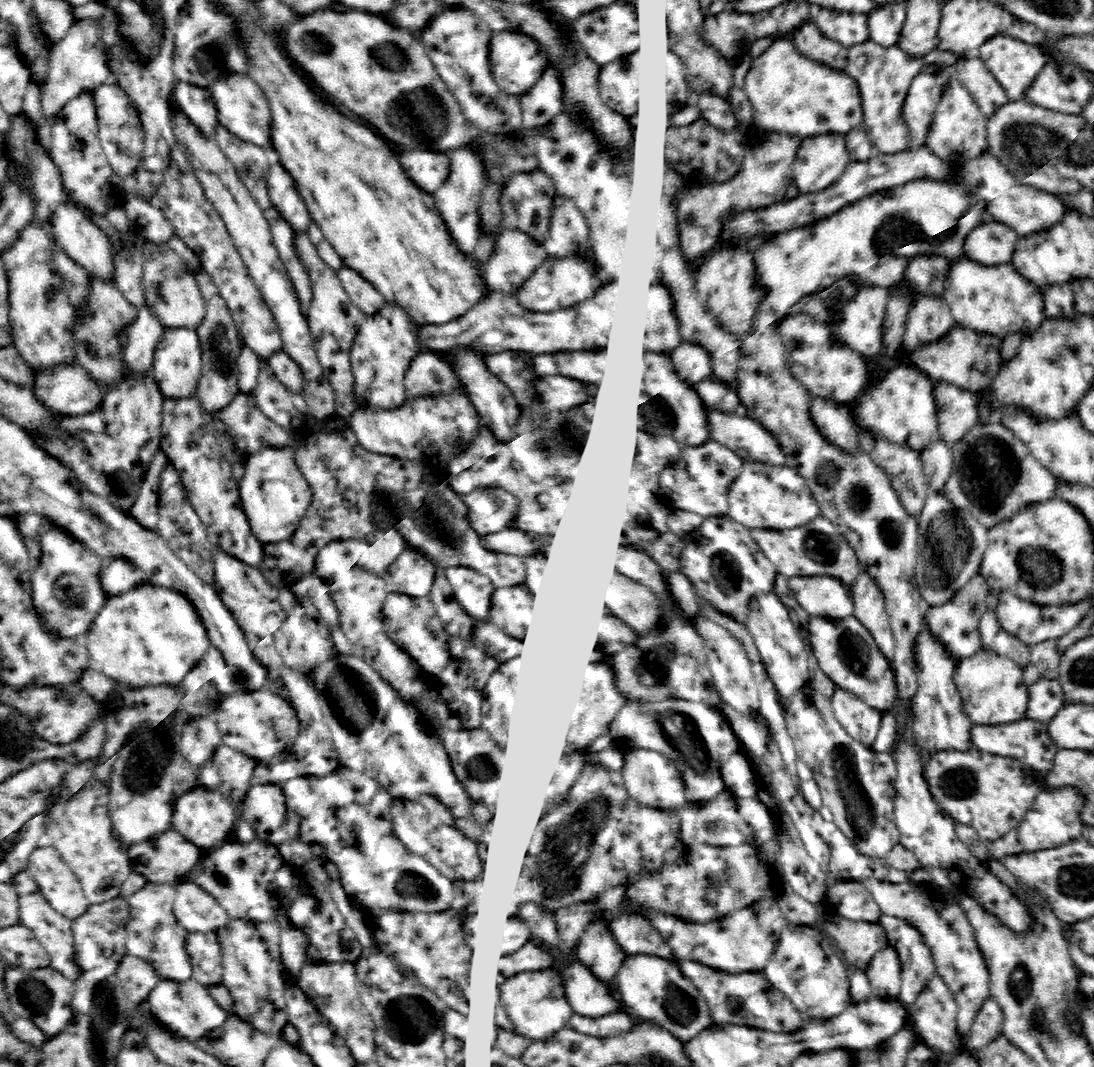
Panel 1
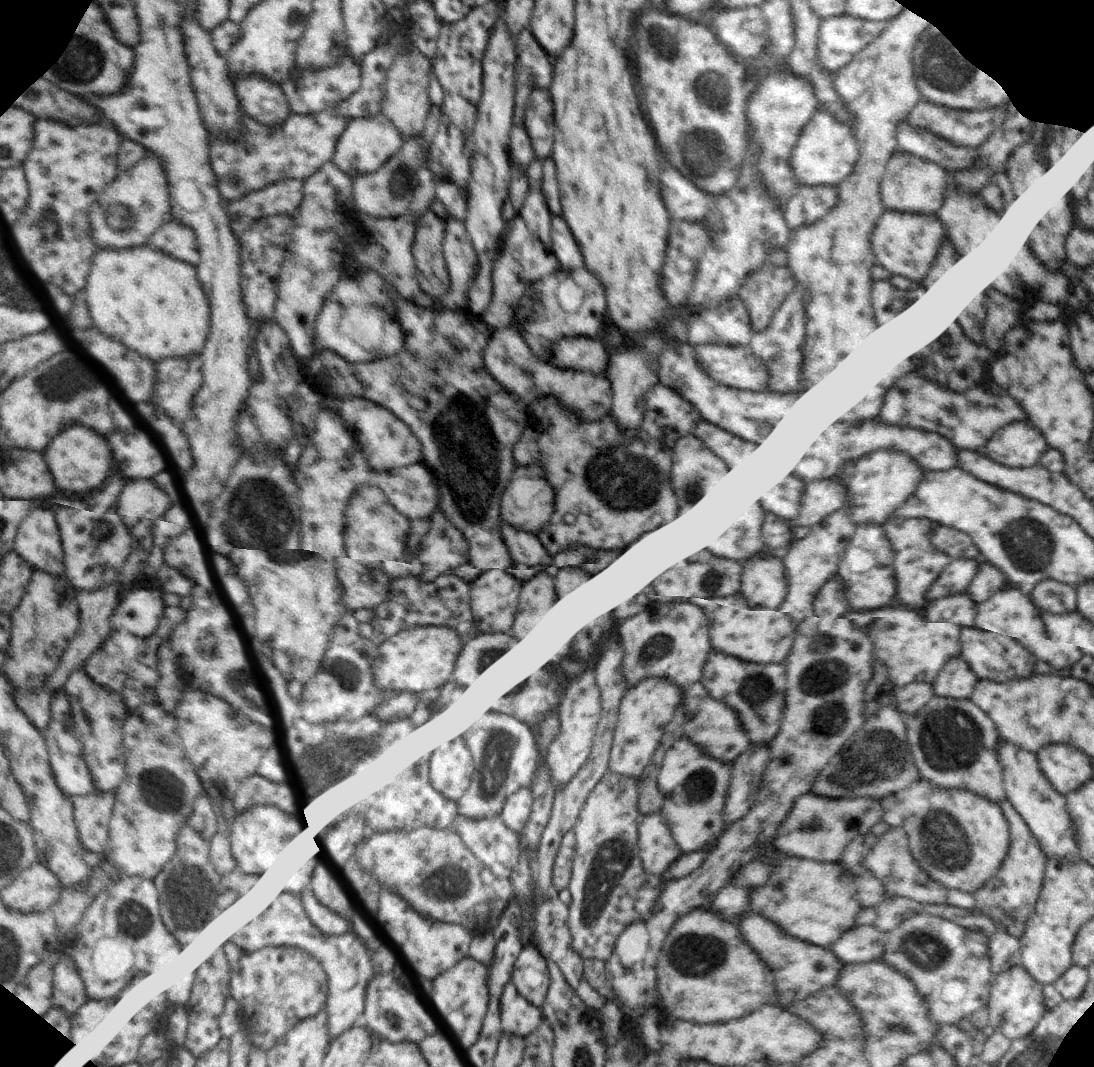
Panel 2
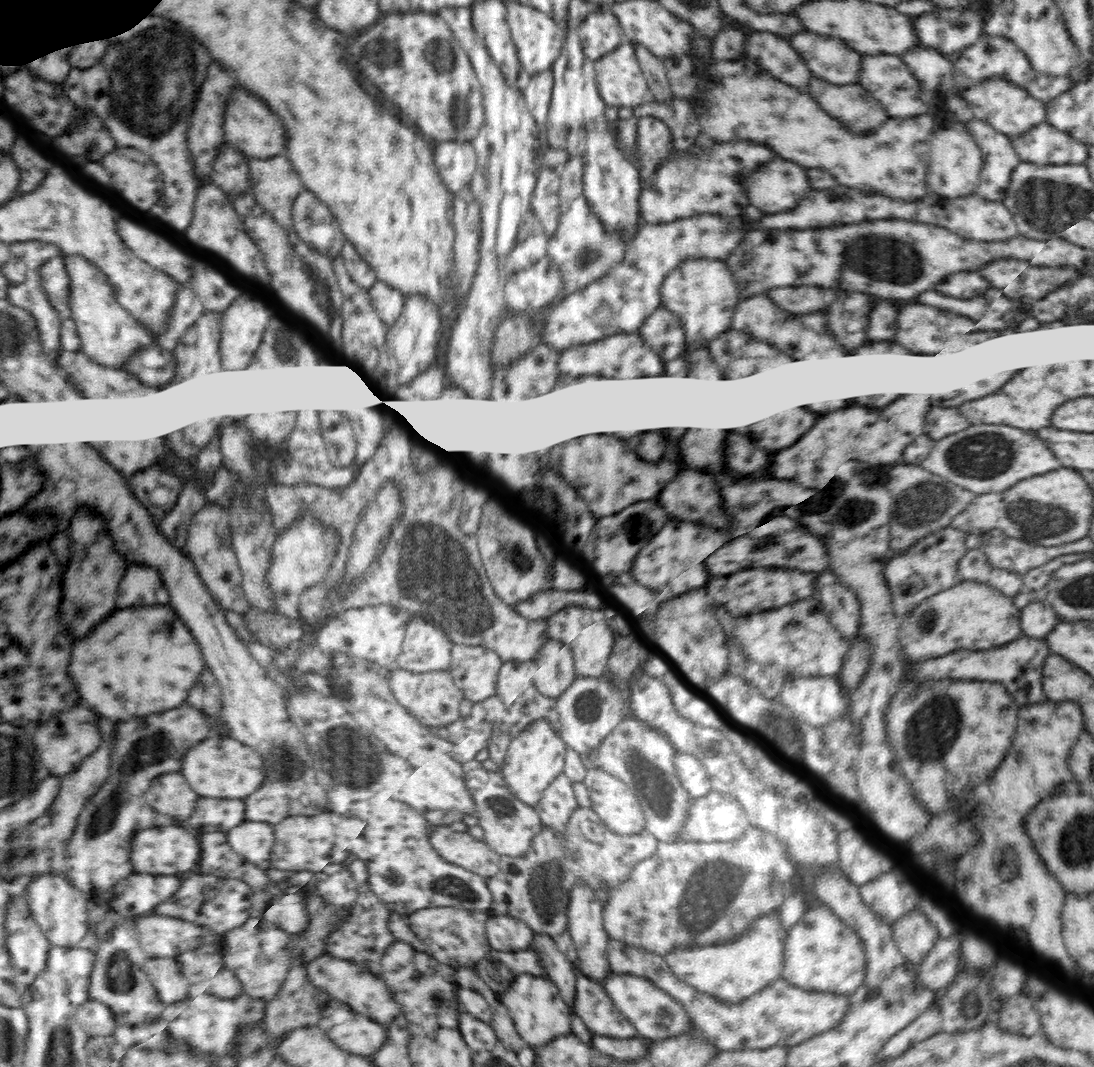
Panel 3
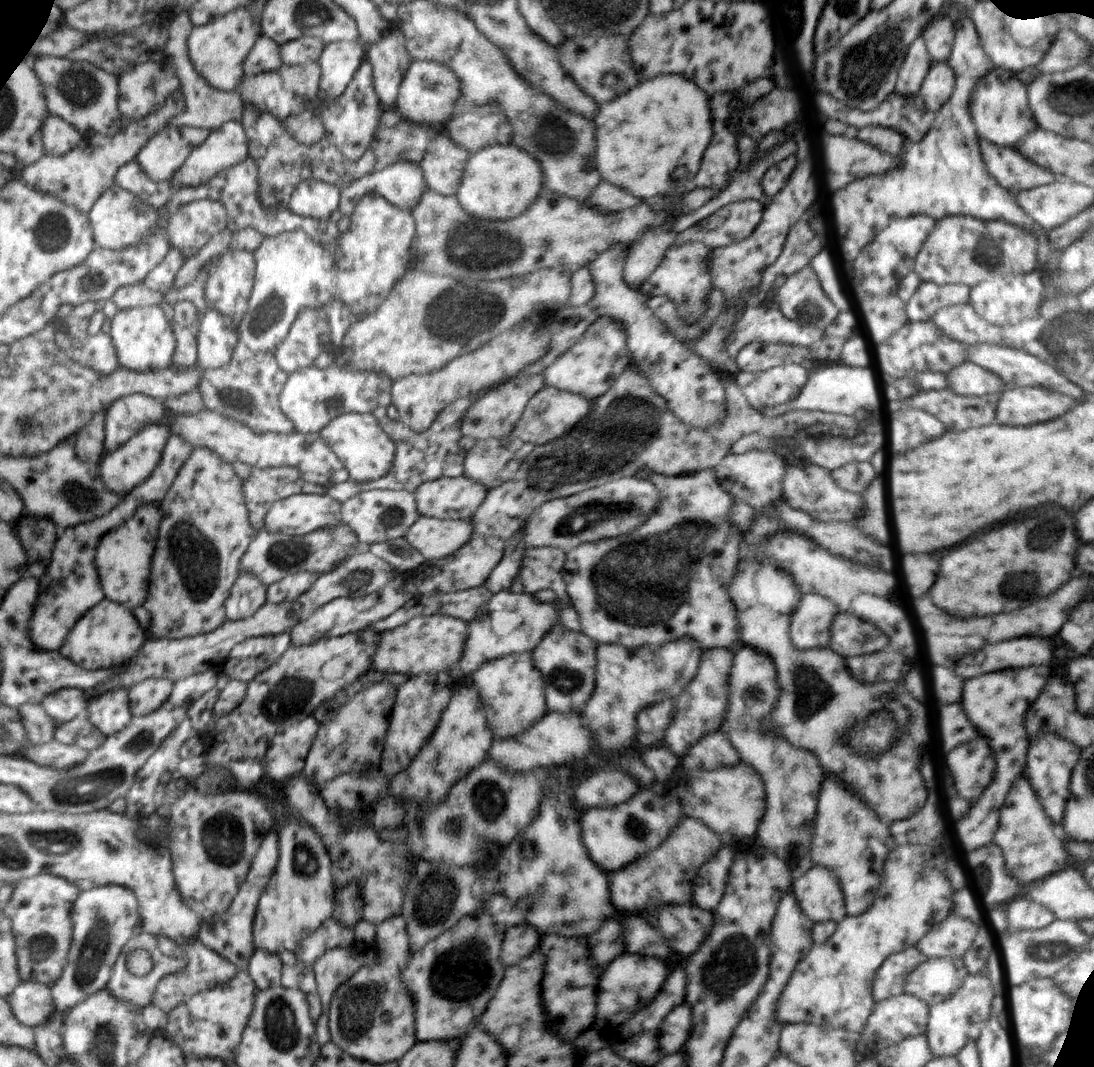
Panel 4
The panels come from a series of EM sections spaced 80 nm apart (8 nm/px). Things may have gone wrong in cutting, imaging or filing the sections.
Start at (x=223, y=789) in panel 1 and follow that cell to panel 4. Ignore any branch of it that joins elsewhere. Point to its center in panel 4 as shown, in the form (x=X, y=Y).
(x=441, y=166)

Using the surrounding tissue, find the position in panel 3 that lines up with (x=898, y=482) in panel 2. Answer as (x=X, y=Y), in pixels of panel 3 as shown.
(x=708, y=279)

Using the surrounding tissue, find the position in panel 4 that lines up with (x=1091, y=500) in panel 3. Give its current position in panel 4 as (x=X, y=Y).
(x=368, y=1055)

